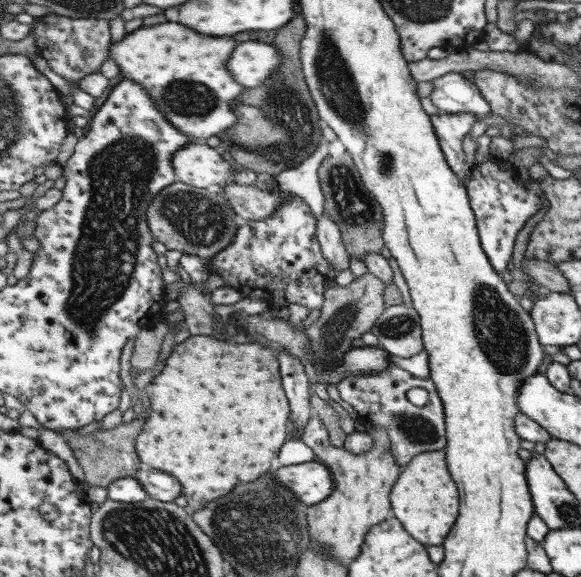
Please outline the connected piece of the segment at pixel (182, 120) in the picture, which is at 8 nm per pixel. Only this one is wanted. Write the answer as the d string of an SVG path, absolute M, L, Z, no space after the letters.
M166 22L126 33L120 42L111 43L109 57L121 68L124 79L142 84L174 127L204 141L240 122L236 106L246 88L234 82L226 68L234 48L234 38L208 38L188 26Z

